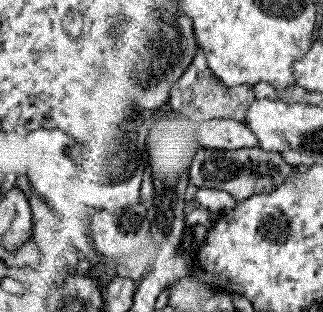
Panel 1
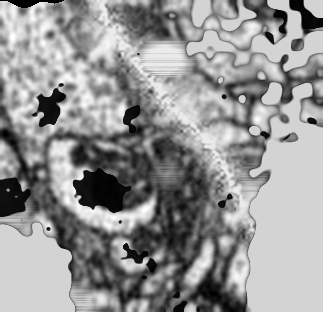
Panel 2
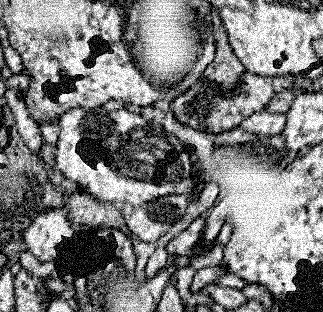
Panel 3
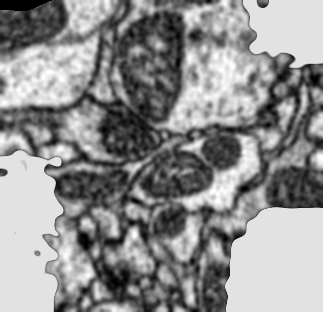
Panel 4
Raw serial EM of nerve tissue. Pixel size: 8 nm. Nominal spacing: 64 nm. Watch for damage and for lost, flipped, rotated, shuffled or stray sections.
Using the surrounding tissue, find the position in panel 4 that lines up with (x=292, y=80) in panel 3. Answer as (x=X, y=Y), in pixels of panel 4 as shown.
(x=31, y=112)

